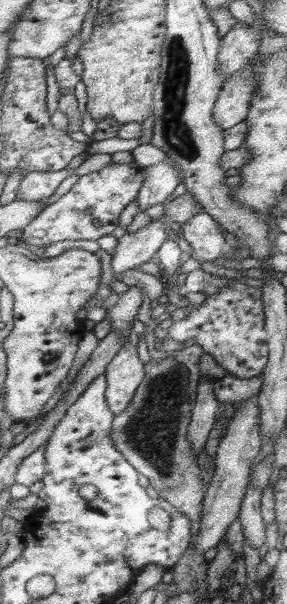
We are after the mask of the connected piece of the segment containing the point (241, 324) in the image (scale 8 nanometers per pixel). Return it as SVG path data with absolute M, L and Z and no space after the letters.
M232 282L219 288L217 293L206 295L203 303L192 307L174 288L167 287L165 293L169 302L176 308L185 306L188 310L188 316L176 321L170 328L169 338L180 342L194 339L203 353L213 356L217 364L236 378L259 376L269 363L269 332L265 329L262 289L248 286L244 282Z

